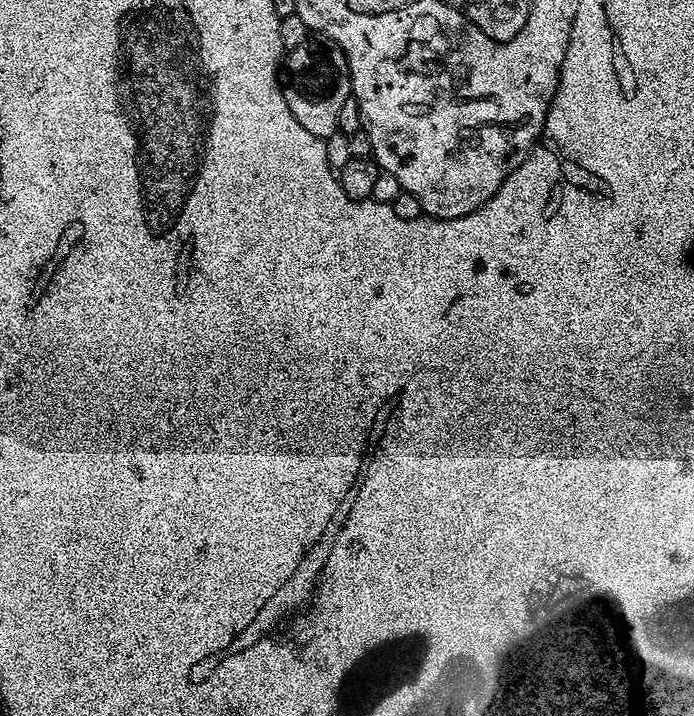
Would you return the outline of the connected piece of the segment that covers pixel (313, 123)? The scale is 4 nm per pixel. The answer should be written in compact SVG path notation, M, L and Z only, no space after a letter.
M307 42L287 53L282 64L282 87L286 106L290 106L290 114L310 134L321 138L337 135L338 113L346 98L352 95L352 83L348 77L348 63L344 51L331 42Z

